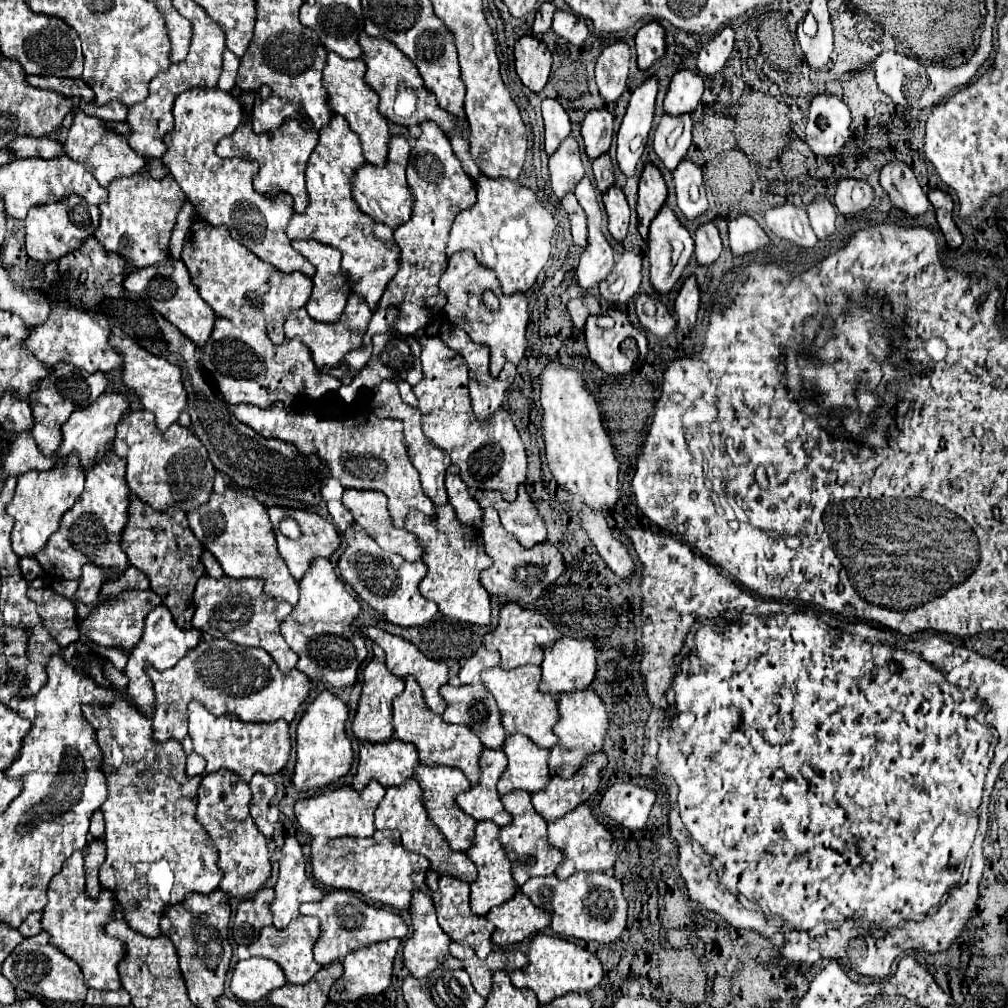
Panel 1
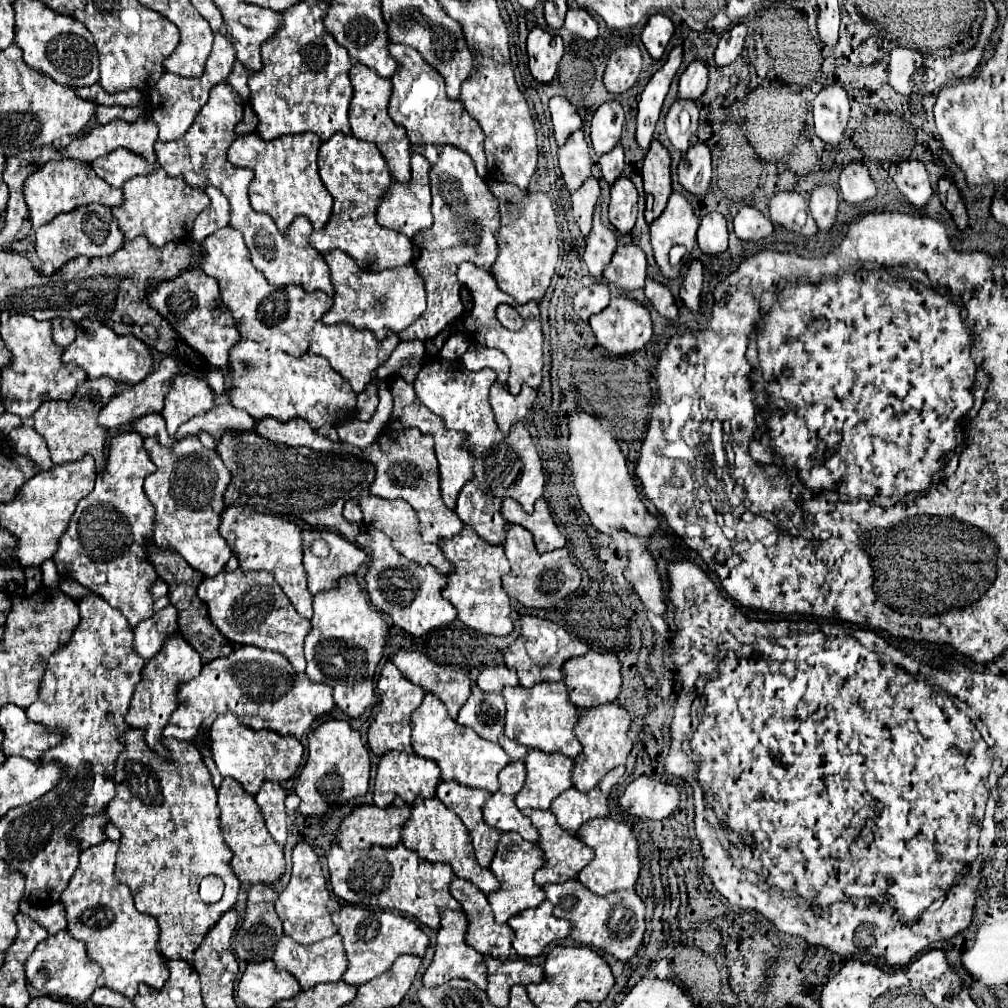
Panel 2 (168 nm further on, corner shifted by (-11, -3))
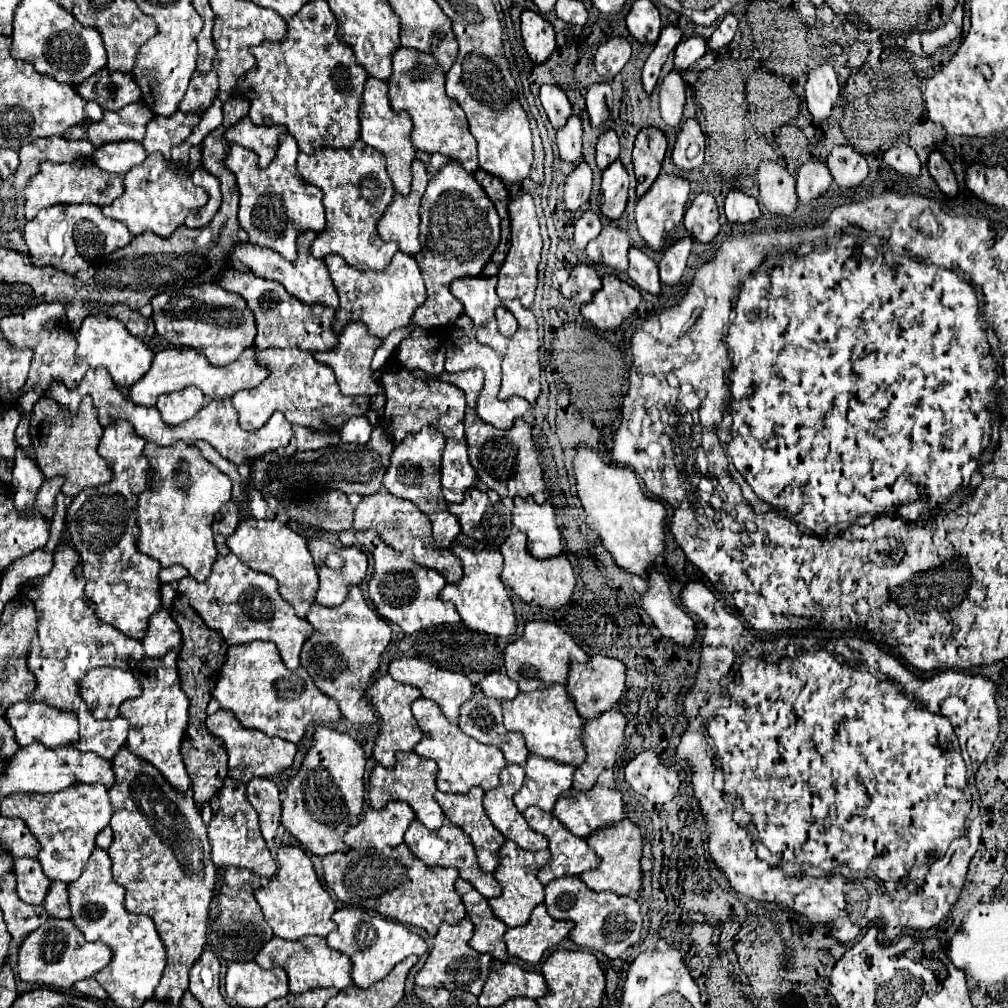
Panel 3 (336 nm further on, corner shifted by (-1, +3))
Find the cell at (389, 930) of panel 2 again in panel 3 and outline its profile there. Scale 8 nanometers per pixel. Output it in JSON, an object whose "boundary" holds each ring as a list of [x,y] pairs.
{"boundary":[[[344,907],[344,909],[338,909],[332,919],[338,925],[338,929],[326,937],[326,943],[332,949],[350,957],[350,961],[354,965],[352,979],[360,989],[368,989],[372,983],[382,981],[388,975],[388,971],[392,971],[394,965],[400,963],[402,959],[406,959],[408,955],[422,957],[428,949],[424,939],[420,935],[412,933],[406,925],[402,925],[394,919],[382,917],[382,915],[370,915],[364,909]]]}

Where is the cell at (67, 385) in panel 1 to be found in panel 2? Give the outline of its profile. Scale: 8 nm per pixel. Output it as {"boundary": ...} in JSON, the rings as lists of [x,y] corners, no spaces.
{"boundary":[[[100,377],[100,379],[86,379],[74,393],[70,401],[46,401],[38,411],[34,413],[34,429],[46,439],[50,457],[52,461],[58,463],[68,463],[68,461],[78,461],[86,453],[96,459],[98,471],[104,469],[104,439],[106,439],[106,429],[102,429],[96,423],[98,411],[116,395],[116,383],[110,377]]]}

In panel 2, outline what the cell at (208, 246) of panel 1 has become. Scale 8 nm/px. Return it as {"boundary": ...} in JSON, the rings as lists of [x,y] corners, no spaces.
{"boundary":[[[230,225],[218,229],[210,237],[206,237],[200,245],[200,269],[218,279],[220,283],[220,299],[226,303],[226,309],[234,315],[234,323],[238,323],[238,331],[242,339],[264,341],[276,349],[300,347],[300,351],[308,349],[308,333],[318,319],[330,309],[332,297],[324,291],[304,291],[298,285],[288,285],[276,289],[268,283],[268,279],[250,263],[250,251],[246,251],[242,233],[232,229]]]}

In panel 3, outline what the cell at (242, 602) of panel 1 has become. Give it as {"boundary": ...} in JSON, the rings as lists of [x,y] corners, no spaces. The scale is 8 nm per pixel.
{"boundary":[[[236,555],[218,557],[208,581],[198,583],[192,577],[178,581],[176,591],[188,597],[192,609],[204,619],[204,623],[218,631],[228,645],[242,645],[250,641],[272,641],[280,649],[282,661],[288,669],[300,665],[302,645],[312,637],[314,629],[306,619],[296,617],[294,609],[278,593],[278,583],[274,577],[254,571],[244,565]]]}

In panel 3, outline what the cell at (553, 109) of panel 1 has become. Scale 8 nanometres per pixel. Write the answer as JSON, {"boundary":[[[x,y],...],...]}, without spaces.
{"boundary":[[[542,85],[540,101],[542,101],[542,107],[544,107],[550,123],[554,125],[554,129],[564,127],[568,115],[572,113],[572,105],[570,105],[566,93],[558,85]]]}

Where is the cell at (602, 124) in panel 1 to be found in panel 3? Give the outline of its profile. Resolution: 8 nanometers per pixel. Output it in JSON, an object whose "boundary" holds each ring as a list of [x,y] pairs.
{"boundary":[[[594,83],[588,87],[586,109],[588,109],[588,115],[590,115],[594,127],[602,125],[608,119],[608,115],[610,115],[608,101],[610,99],[612,99],[612,87],[608,83]]]}

